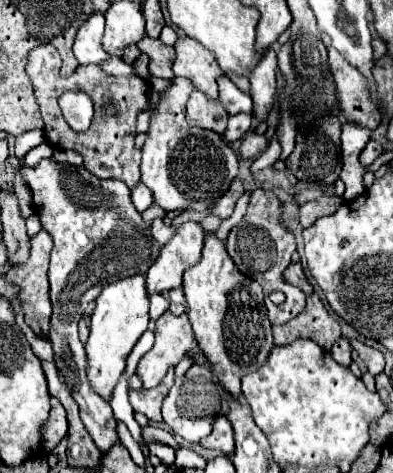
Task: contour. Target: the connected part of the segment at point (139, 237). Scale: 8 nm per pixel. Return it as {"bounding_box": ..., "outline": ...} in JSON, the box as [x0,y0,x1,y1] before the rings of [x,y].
{"bounding_box":[21,160,159,450],"outline":[[[41,160],[35,168],[21,168],[27,186],[33,192],[35,212],[43,228],[53,238],[53,252],[49,264],[51,282],[51,342],[55,350],[55,364],[61,374],[61,382],[69,386],[75,402],[81,410],[81,420],[91,434],[99,450],[107,450],[117,442],[115,418],[109,402],[105,402],[91,386],[87,378],[87,354],[77,334],[77,322],[87,304],[93,302],[99,292],[129,274],[145,274],[157,260],[159,244],[143,224],[141,214],[131,202],[131,192],[121,180],[99,180],[83,166],[57,164],[53,160]]]}

